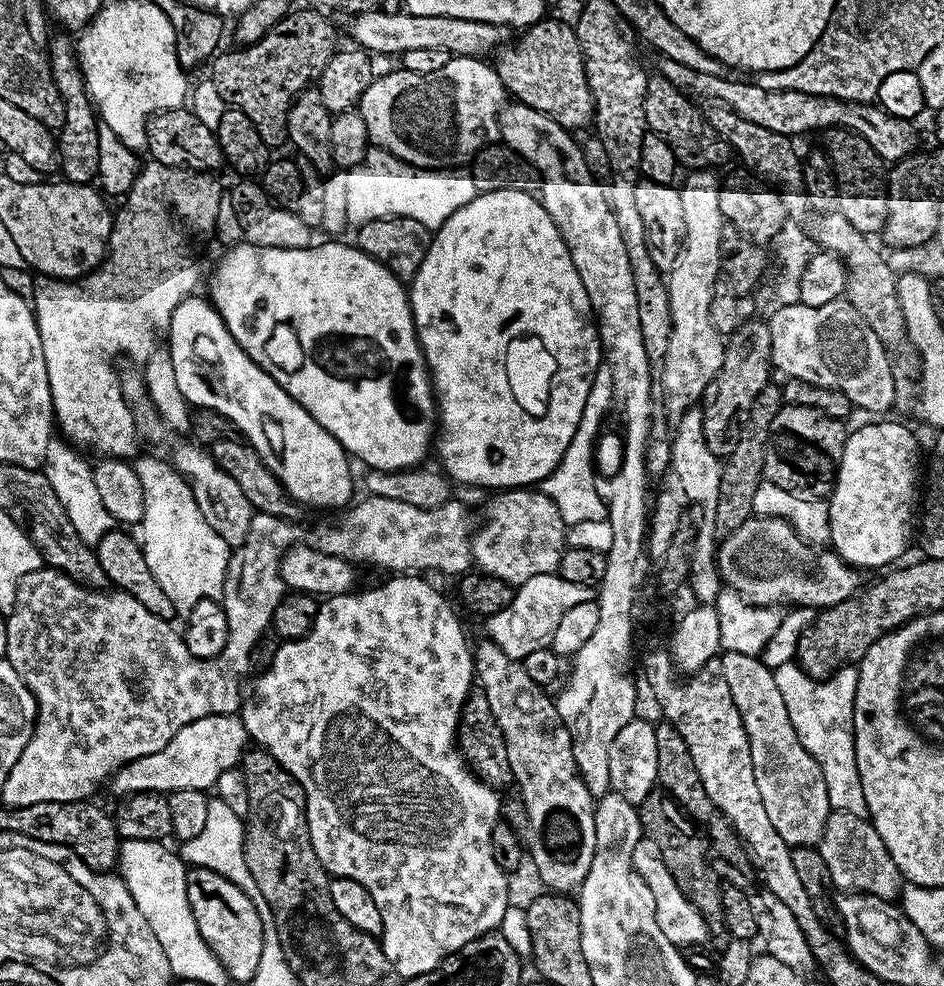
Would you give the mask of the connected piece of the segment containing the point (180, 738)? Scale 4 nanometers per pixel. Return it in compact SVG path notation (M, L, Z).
M236 714L226 716L203 716L183 724L154 754L132 760L119 768L111 777L110 785L117 797L130 796L134 792L158 792L167 794L174 790L211 789L226 770L237 767L243 761L250 737L243 719Z

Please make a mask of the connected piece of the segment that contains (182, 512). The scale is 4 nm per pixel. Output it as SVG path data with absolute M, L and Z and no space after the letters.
M142 456L132 465L142 482L140 541L144 557L150 572L175 607L176 616L187 620L190 610L201 600L223 599L231 547L210 526L208 517L198 509L188 481L167 459Z

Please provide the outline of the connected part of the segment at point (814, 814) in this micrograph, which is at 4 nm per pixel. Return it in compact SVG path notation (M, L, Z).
M724 652L719 662L748 735L758 794L762 794L762 806L766 806L766 814L770 814L774 830L778 830L790 846L816 846L833 806L828 800L826 778L820 763L808 753L802 742L798 742L798 734L794 734L794 726L790 722L790 714L786 714L773 669L755 656L733 652Z

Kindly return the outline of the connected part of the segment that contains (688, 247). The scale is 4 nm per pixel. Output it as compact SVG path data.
M696 170L691 173L688 185L680 188L682 211L686 217L686 234L680 257L667 273L666 283L670 294L670 346L666 350L662 367L664 367L664 408L667 419L672 422L680 421L683 415L703 397L706 386L722 370L724 361L725 337L714 330L714 322L710 322L710 298L717 280L721 279L720 251L722 250L722 230L726 223L720 205L720 190L717 187L718 176L712 170Z

